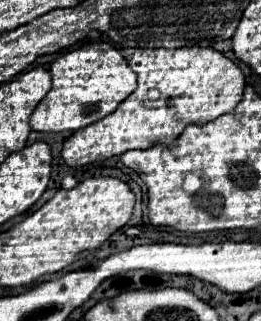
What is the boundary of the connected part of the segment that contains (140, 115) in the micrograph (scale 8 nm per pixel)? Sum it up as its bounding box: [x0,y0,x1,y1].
[62,47,244,167]

